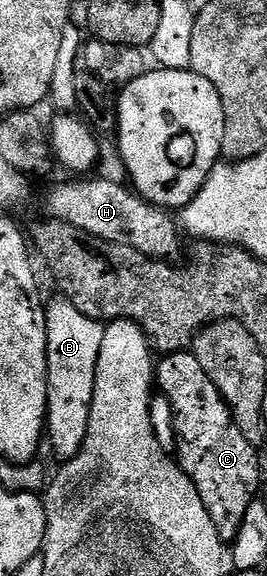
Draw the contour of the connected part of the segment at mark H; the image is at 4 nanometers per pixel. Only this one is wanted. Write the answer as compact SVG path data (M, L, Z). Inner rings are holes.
M93 176L90 182L73 181L77 182L59 183L46 196L48 217L59 218L99 240L135 248L148 258L165 260L173 256L169 254L175 253L180 248L182 231L179 229L178 219L174 215L172 218L166 207L158 206L156 202L148 202L136 189L128 185L120 186L99 176Z

